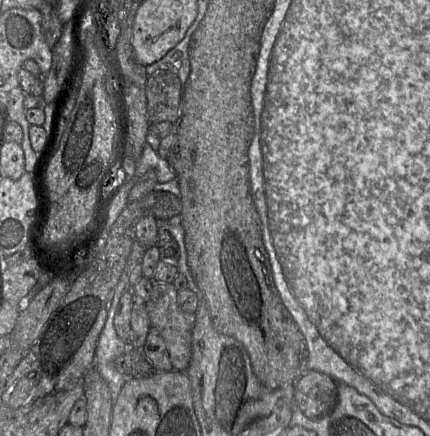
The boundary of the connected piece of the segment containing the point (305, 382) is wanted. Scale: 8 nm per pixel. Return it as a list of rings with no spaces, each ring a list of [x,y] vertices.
[[[308,369],[295,382],[294,403],[308,418],[329,416],[337,403],[337,382],[327,374]]]

